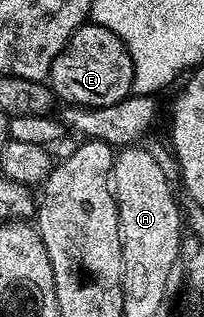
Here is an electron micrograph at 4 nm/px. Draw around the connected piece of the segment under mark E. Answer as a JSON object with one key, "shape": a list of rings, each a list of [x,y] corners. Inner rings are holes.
{"shape":[[[95,22],[77,30],[52,63],[48,82],[53,93],[69,105],[106,107],[129,97],[133,88],[134,67],[122,39]]]}

